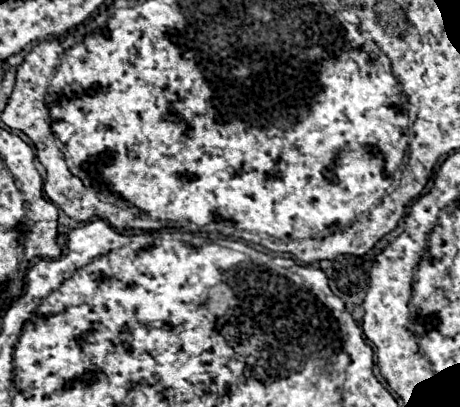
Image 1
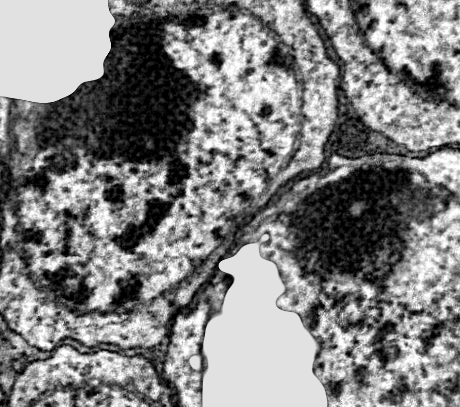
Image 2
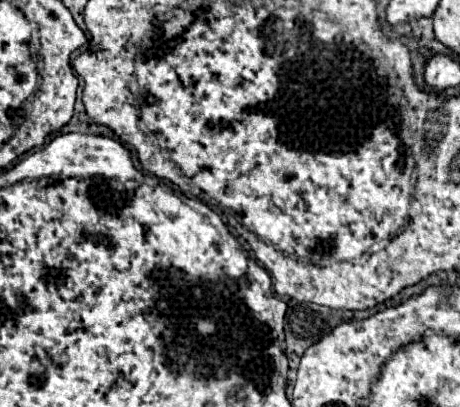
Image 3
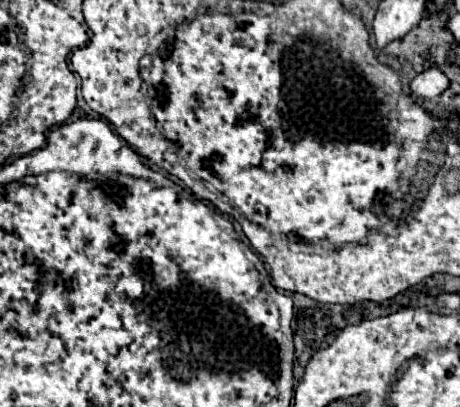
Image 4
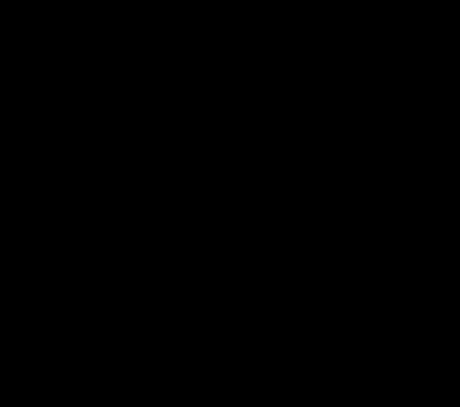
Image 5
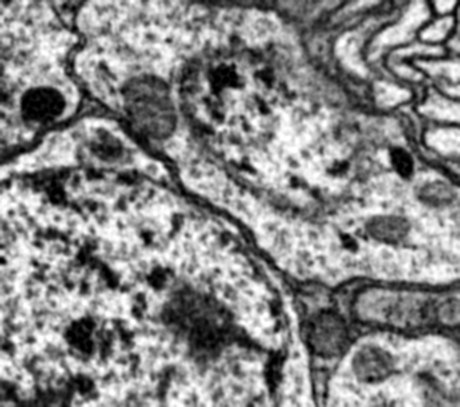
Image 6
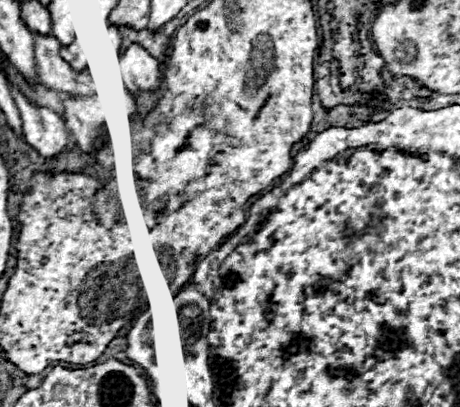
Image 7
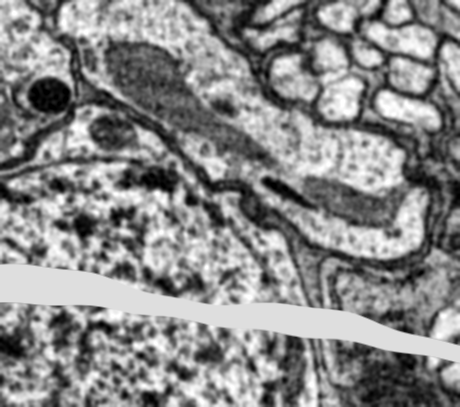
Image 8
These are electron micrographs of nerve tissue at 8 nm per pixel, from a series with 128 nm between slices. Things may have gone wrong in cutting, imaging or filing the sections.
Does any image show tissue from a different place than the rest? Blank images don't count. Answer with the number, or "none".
none

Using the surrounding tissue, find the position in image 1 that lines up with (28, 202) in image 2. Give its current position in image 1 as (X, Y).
(126, 30)

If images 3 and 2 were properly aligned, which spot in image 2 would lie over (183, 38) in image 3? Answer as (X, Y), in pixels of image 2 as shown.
(64, 248)

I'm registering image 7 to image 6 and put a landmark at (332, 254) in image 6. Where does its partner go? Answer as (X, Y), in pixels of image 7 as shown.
(296, 98)

